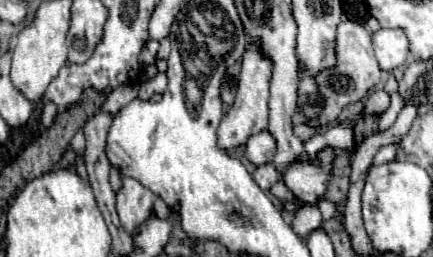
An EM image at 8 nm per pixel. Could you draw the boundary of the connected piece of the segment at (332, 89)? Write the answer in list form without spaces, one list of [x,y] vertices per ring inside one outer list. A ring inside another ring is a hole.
[[[342,21],[338,25],[338,35],[336,35],[336,59],[338,59],[338,65],[336,69],[332,71],[324,71],[324,75],[318,75],[316,81],[318,81],[318,87],[320,91],[324,93],[326,97],[326,103],[324,103],[324,111],[322,115],[316,119],[316,121],[306,121],[304,115],[300,111],[294,113],[292,121],[294,123],[310,123],[318,129],[322,127],[328,127],[330,123],[334,123],[338,119],[338,115],[342,113],[342,109],[350,103],[356,103],[360,101],[378,81],[380,81],[380,67],[378,67],[378,61],[374,57],[374,49],[372,49],[372,35],[370,31],[362,25],[362,23],[356,23],[356,21]]]

